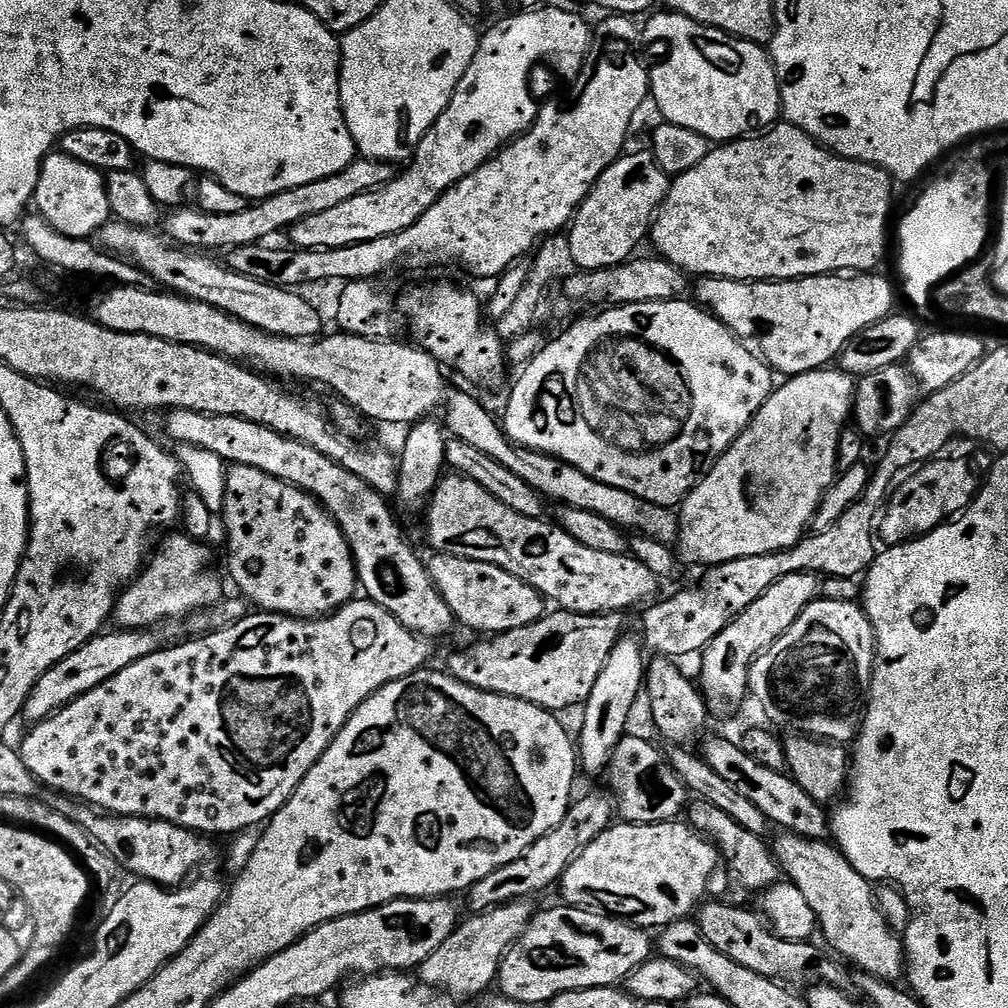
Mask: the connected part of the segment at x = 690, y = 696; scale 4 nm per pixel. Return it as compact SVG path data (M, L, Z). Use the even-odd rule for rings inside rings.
M661 655L647 661L646 700L648 696L652 720L656 723L657 730L669 740L669 745L688 746L691 740L701 739L700 731L708 724L710 708L701 689L695 683L692 685L687 674L680 672L676 664L679 663L675 659Z

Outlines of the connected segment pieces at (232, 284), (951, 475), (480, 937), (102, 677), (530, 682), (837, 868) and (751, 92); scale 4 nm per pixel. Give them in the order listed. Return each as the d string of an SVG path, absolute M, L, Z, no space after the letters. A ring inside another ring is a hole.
M109 222L100 229L98 244L101 249L141 268L152 281L163 286L169 293L187 296L190 300L214 306L228 316L241 320L243 324L269 332L272 336L310 340L319 337L325 331L324 320L320 317L319 310L306 297L299 296L299 291L246 278L221 261L220 265L211 255L197 254L179 246L169 246L163 239L160 241L154 233L155 231L146 228Z
M937 458L917 467L912 476L901 479L893 487L878 521L878 536L885 545L907 544L917 536L925 536L949 519L951 514L963 513L964 509L976 499L978 480L972 468L964 460L944 460Z
M520 899L492 908L488 912L472 914L461 919L460 925L426 958L418 969L418 976L427 987L439 990L449 997L474 996L479 997L487 993L488 988L497 983L500 975L500 963L504 961L504 954L520 939L528 929L528 924L534 915L533 901Z
M130 628L115 631L105 631L94 637L93 640L87 640L82 647L74 650L74 654L70 654L66 658L62 658L62 662L50 666L50 670L46 670L46 674L42 674L42 678L38 678L34 690L30 690L24 703L23 719L32 720L31 722L48 719L70 702L77 700L82 694L94 690L102 682L106 682L117 676L122 670L126 670L126 666L159 652L166 644L160 630Z
M552 610L530 626L481 639L484 640L481 644L476 644L465 652L454 653L442 664L442 668L458 682L466 682L483 692L518 698L545 708L547 712L564 714L567 708L572 708L575 704L576 707L583 705L590 698L590 690L594 690L594 682L602 666L606 666L606 658L610 658L610 652L614 650L620 637L625 635L624 618L624 612L599 612L597 616L591 616L581 612Z
M780 835L776 840L776 860L788 875L785 877L798 886L806 902L810 902L819 931L828 939L827 947L849 965L857 964L861 973L877 976L880 980L899 981L899 976L901 979L906 972L904 946L901 937L892 933L887 918L880 913L870 881L858 874L844 853L831 843Z
M663 11L645 19L649 20L642 24L642 36L645 41L657 40L668 47L668 57L650 72L650 100L656 103L657 110L664 115L661 117L667 123L686 126L686 130L702 134L709 142L731 142L747 137L753 131L752 127L767 130L781 119L780 83L776 68L772 65L771 55L761 45L694 22L680 12Z

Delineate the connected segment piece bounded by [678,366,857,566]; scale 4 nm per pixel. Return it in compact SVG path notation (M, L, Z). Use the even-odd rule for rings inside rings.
M825 366L814 372L804 372L800 376L785 379L783 383L760 407L748 428L720 455L720 461L684 499L678 512L678 552L683 559L685 556L688 560L697 560L703 566L715 566L738 558L785 552L804 539L821 498L836 481L839 436L852 416L857 381L847 372Z

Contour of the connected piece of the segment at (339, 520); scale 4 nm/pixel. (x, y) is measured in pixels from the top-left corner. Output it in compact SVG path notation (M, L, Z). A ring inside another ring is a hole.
M173 408L167 416L168 421L165 422L164 428L168 431L169 438L176 440L177 445L189 444L192 447L200 447L202 450L218 454L224 460L225 465L241 464L250 466L254 470L262 470L312 495L342 530L356 563L356 578L363 595L378 606L390 610L390 614L394 614L394 618L398 618L402 626L406 626L417 636L423 636L432 642L436 642L439 636L444 636L451 630L452 624L454 625L452 611L450 606L446 606L442 594L434 586L427 563L423 559L420 561L416 557L415 550L400 537L400 528L396 525L396 520L392 517L387 502L384 501L387 499L381 493L376 492L366 481L350 474L350 470L343 468L339 462L326 458L326 454L320 454L309 444L303 444L294 438L278 434L258 422L250 422L237 416L208 416L192 408Z

